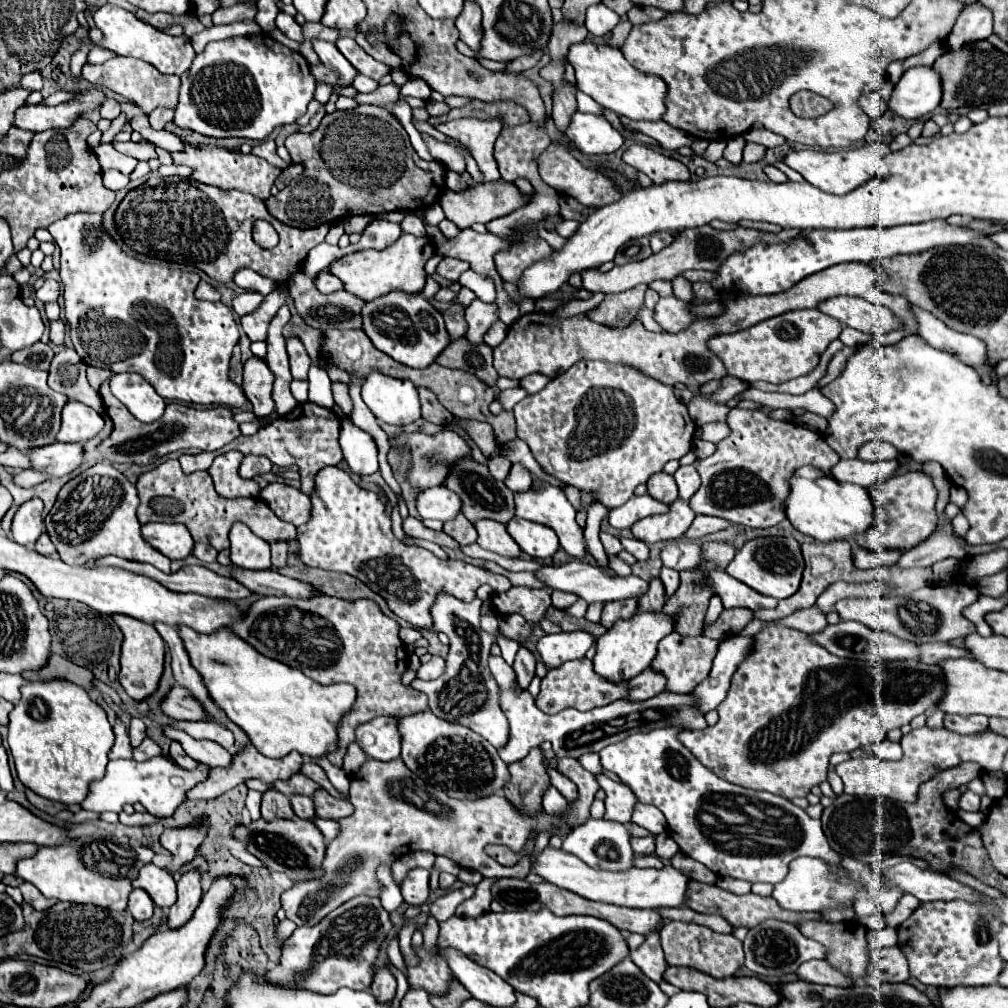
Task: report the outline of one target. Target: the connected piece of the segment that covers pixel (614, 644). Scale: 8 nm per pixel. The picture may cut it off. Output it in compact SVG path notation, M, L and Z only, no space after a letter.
M637 612L631 620L615 622L615 626L597 640L597 654L593 658L595 672L607 682L623 682L641 674L651 666L659 640L673 632L673 622L675 620L663 612Z

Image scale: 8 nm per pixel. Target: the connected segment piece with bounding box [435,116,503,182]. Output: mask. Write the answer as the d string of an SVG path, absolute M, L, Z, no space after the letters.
M459 118L453 122L437 124L435 126L441 134L461 140L465 146L471 148L473 158L479 164L479 170L483 172L485 180L499 180L497 164L493 160L493 144L497 140L497 134L503 128L503 118L489 118L489 120L477 120L477 118Z

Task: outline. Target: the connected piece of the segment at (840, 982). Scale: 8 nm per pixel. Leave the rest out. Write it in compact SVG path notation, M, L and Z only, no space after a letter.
M827 960L803 962L797 970L797 976L813 984L829 984L829 986L841 986L841 988L849 988L855 984L851 978L845 978L845 974L839 974L837 968L829 966Z

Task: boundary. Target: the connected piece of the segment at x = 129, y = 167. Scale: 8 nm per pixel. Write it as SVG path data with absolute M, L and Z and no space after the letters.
M111 144L97 146L93 152L95 152L97 160L99 160L101 170L119 170L121 174L129 176L135 170L135 166L137 166L137 160L133 160L133 158L121 154L121 152L117 152Z

